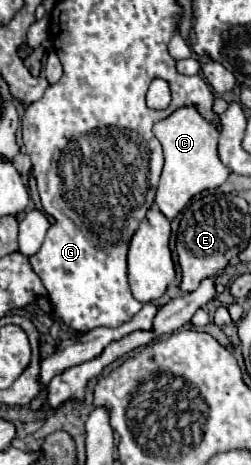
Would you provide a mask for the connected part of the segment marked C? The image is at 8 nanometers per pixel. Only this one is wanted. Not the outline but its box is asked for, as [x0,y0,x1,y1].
[154,107,230,219]

